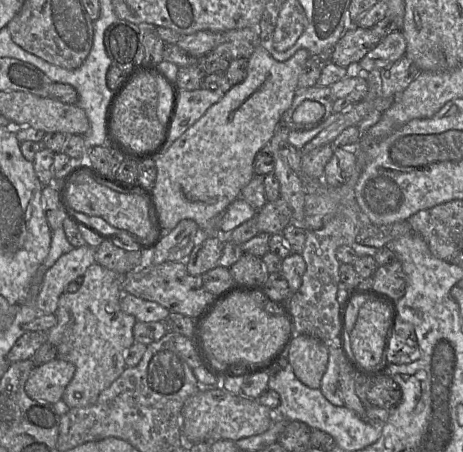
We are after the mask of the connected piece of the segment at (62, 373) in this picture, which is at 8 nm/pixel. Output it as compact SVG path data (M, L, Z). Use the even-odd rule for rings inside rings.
M55 358L36 366L30 373L24 389L31 399L55 404L62 399L74 374L75 366L72 363Z

